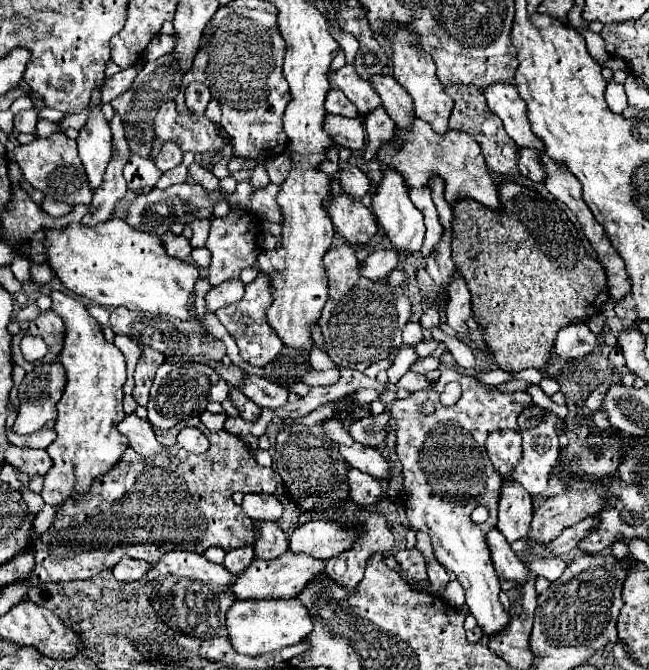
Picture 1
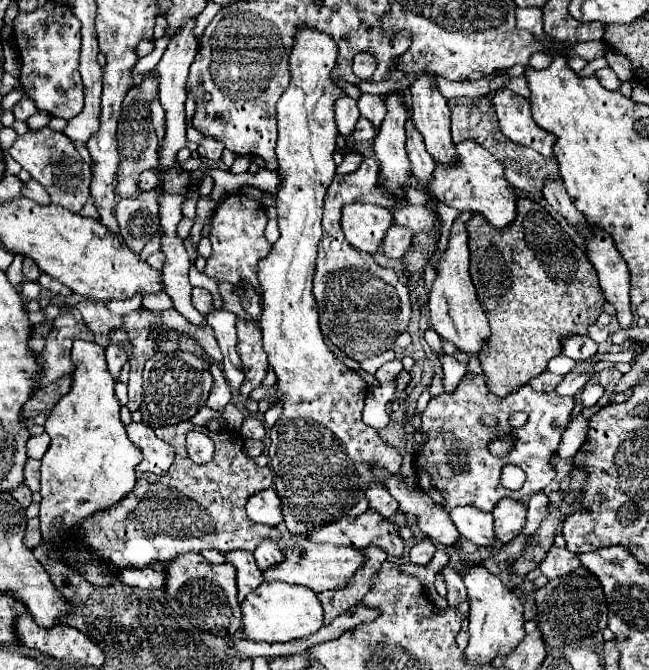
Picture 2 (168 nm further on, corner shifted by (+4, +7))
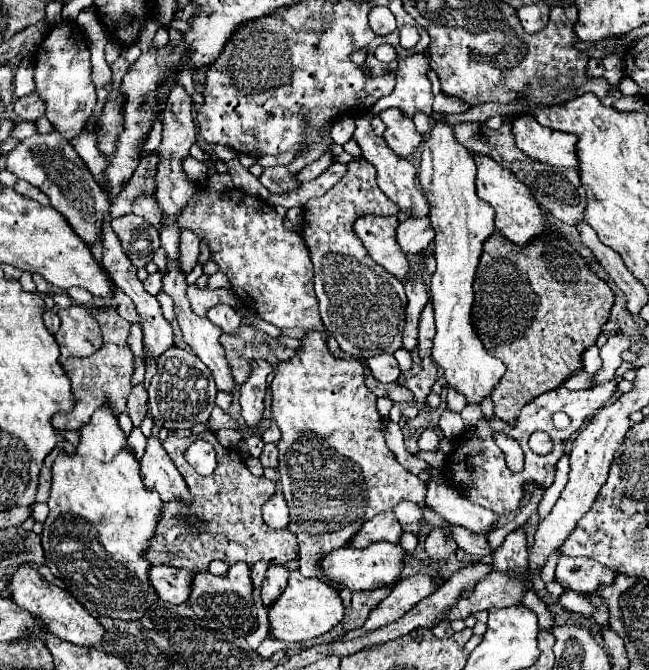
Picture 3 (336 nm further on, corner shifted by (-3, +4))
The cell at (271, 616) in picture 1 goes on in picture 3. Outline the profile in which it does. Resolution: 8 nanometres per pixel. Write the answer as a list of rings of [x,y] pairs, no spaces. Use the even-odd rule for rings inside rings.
[[[300,570],[290,572],[290,580],[286,590],[278,600],[274,600],[268,608],[268,620],[270,620],[270,638],[282,640],[282,642],[306,642],[322,636],[324,632],[332,630],[344,616],[344,606],[334,588],[328,584],[314,580],[314,578],[304,578]]]

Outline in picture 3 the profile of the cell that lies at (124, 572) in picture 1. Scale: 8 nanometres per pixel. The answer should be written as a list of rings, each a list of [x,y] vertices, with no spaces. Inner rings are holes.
[[[152,566],[148,574],[158,598],[170,604],[182,604],[188,600],[192,576],[190,570],[174,566]]]

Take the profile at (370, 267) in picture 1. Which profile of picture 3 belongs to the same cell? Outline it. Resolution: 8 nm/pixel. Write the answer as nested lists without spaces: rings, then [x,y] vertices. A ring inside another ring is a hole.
[[[406,218],[396,232],[398,232],[398,246],[406,256],[418,254],[430,244],[430,240],[434,240],[434,230],[428,218]]]

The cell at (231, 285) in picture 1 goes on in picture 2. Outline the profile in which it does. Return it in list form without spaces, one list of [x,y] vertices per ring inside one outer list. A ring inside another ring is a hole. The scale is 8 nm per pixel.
[[[195,287],[193,289],[193,307],[201,313],[201,315],[207,315],[207,311],[213,309],[213,297],[207,289],[199,289]]]

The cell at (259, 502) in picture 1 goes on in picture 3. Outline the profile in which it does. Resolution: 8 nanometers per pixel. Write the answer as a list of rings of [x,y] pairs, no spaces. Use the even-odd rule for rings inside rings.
[[[274,494],[264,506],[262,506],[262,518],[264,522],[274,528],[274,530],[282,530],[288,526],[290,522],[290,514],[288,514],[288,506],[282,494]]]

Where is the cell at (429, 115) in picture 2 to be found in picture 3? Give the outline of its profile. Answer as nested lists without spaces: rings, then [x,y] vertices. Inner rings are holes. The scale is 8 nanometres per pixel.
[[[434,120],[432,130],[424,134],[422,142],[422,162],[420,162],[420,186],[426,190],[426,198],[430,202],[430,220],[436,232],[436,272],[430,278],[430,296],[436,314],[436,336],[432,346],[432,358],[444,368],[444,376],[450,386],[460,390],[468,402],[480,402],[484,396],[490,396],[496,382],[502,378],[506,366],[498,358],[490,356],[484,348],[484,342],[478,338],[472,324],[472,306],[474,306],[474,274],[478,268],[478,260],[482,254],[482,242],[494,234],[494,210],[476,196],[474,178],[476,178],[476,162],[472,154],[460,146],[454,138],[454,126],[444,120]]]

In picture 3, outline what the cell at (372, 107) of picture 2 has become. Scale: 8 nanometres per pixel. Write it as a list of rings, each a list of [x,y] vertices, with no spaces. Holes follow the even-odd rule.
[[[396,108],[384,110],[378,116],[386,124],[386,130],[382,134],[386,144],[402,158],[412,154],[422,140],[420,132],[416,132],[416,128],[414,128],[414,122],[410,118],[404,118],[402,112]]]

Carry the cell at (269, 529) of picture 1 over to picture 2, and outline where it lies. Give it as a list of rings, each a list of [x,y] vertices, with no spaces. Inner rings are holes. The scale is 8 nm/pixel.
[[[271,541],[261,543],[253,553],[255,553],[255,559],[257,559],[257,567],[259,567],[261,571],[271,569],[271,567],[279,565],[279,563],[285,559],[285,555],[281,553],[279,545],[277,545],[277,543],[271,543]]]

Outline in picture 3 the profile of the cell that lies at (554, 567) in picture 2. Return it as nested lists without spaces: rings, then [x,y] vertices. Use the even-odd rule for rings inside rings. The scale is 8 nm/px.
[[[560,556],[556,566],[556,580],[576,592],[594,592],[600,584],[610,584],[614,572],[592,558]]]

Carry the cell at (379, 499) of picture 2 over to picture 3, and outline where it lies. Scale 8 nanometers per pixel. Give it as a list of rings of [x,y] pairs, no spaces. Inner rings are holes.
[[[398,502],[398,506],[394,506],[392,512],[396,514],[396,518],[398,518],[404,532],[414,532],[414,534],[420,532],[418,524],[422,522],[422,512],[420,512],[418,504],[414,504],[414,502]]]

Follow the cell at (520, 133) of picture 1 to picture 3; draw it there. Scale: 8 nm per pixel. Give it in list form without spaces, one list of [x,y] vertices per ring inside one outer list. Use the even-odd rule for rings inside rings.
[[[522,114],[512,118],[512,134],[516,140],[516,146],[530,158],[546,162],[550,166],[566,166],[566,168],[578,168],[578,160],[576,160],[576,138],[572,134],[564,134],[564,132],[554,132],[550,128],[544,128],[542,124],[536,122],[534,116],[530,114]]]

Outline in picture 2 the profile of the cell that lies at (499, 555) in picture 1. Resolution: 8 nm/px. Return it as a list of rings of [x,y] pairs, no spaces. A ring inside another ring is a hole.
[[[473,505],[465,507],[453,507],[451,509],[451,521],[459,529],[461,537],[487,547],[495,541],[495,531],[493,531],[493,515],[485,513]]]

